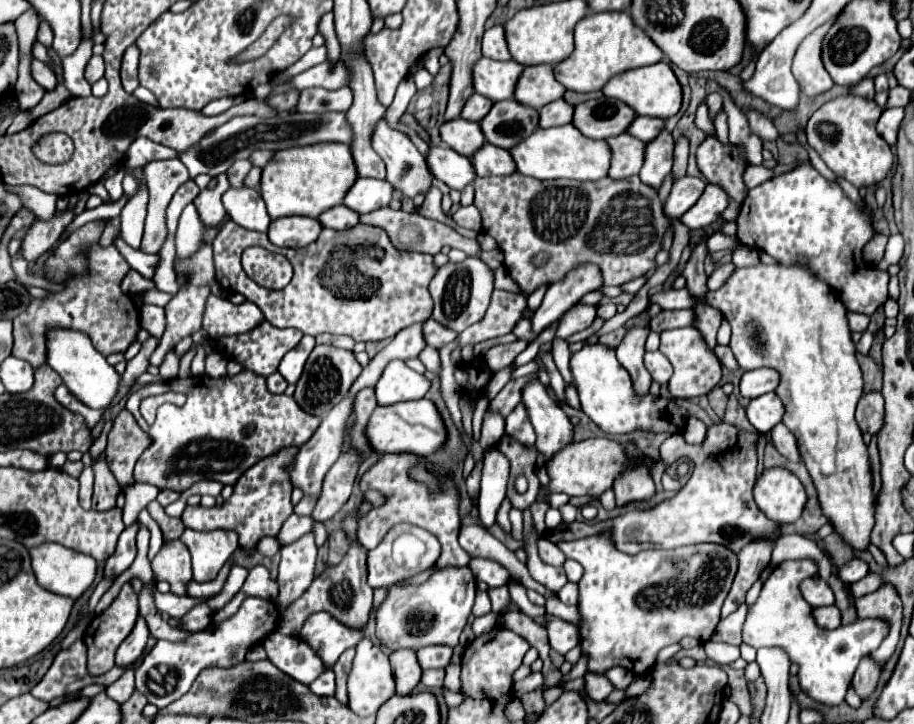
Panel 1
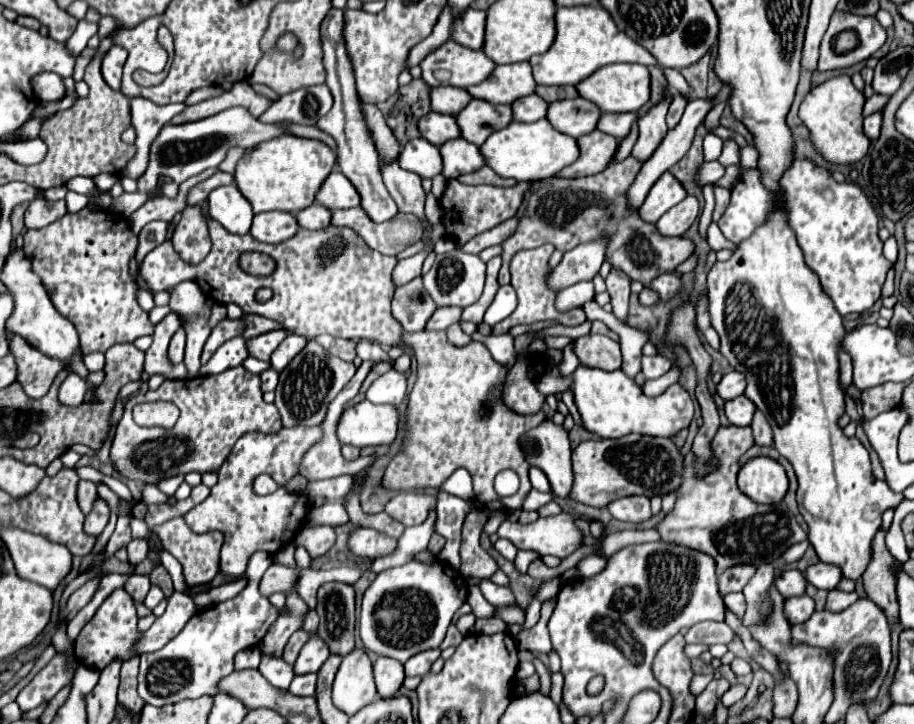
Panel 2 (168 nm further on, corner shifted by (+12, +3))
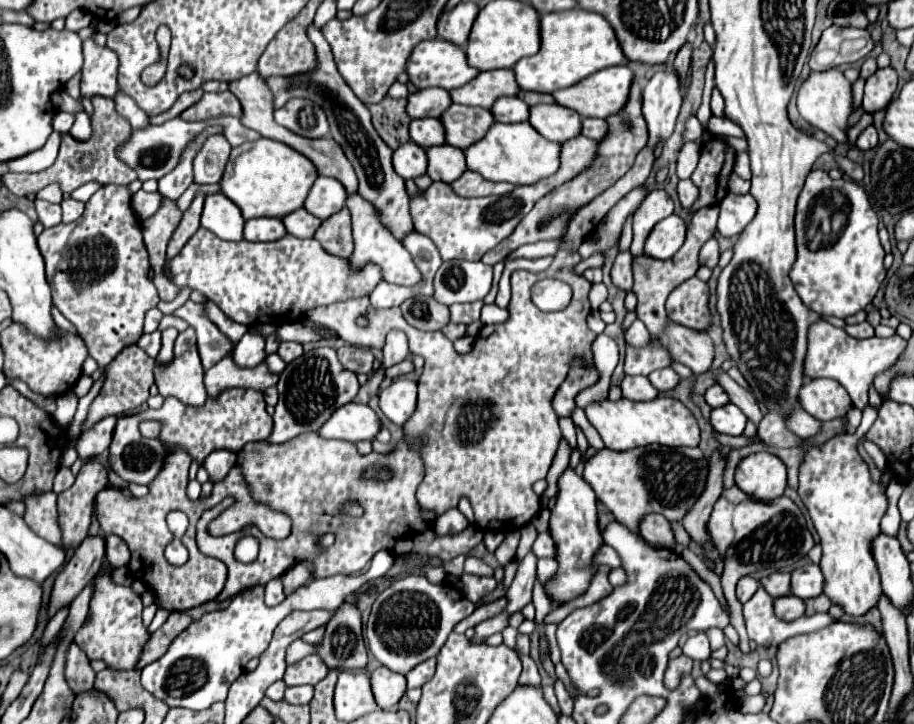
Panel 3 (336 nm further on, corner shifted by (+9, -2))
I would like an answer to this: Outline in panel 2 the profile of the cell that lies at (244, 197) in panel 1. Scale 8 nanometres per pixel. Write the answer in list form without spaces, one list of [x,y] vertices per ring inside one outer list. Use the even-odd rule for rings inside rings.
[[[235,186],[215,188],[207,196],[209,216],[231,234],[247,234],[253,220],[253,210],[245,196]]]

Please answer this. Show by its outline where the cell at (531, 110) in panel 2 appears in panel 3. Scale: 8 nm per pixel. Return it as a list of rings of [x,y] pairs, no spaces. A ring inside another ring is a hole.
[[[502,97],[494,103],[492,113],[500,123],[522,123],[528,121],[528,105],[518,97]]]

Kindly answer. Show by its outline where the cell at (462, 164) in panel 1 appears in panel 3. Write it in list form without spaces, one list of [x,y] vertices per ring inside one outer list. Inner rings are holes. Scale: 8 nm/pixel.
[[[408,141],[404,145],[400,145],[396,151],[394,151],[394,157],[392,157],[392,163],[394,163],[394,169],[400,177],[404,179],[416,179],[420,175],[426,173],[426,149],[416,145],[414,141]]]

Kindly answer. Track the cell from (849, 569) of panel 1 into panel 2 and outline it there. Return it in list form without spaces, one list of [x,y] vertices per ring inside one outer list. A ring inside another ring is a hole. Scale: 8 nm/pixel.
[[[817,562],[805,570],[805,580],[819,590],[833,590],[841,580],[841,572],[837,566]]]

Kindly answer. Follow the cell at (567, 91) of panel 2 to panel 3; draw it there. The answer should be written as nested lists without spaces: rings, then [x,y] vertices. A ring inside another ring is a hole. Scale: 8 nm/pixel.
[[[522,91],[522,93],[518,93],[518,97],[520,97],[522,101],[526,101],[528,105],[554,103],[554,97],[552,97],[552,95],[546,95],[546,93],[528,93],[528,91]]]

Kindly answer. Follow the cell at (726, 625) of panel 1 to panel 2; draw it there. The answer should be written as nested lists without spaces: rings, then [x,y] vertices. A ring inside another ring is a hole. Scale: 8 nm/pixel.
[[[699,622],[685,634],[687,644],[727,644],[733,638],[733,630],[725,622]]]

